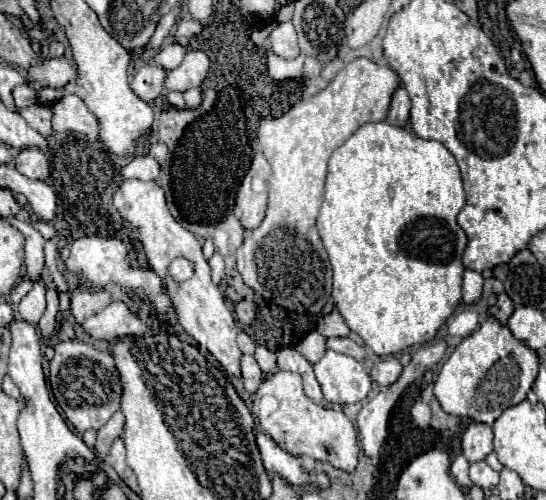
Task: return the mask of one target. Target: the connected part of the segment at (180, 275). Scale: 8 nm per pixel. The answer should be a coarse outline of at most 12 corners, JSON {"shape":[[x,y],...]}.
{"shape":[[175,258],[169,264],[173,282],[193,276],[193,262]]}

